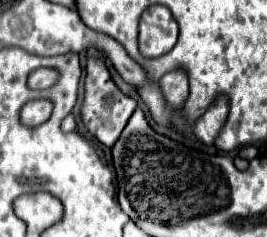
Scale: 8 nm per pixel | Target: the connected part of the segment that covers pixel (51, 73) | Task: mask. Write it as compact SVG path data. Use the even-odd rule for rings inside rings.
M39 68L32 72L28 78L30 89L48 89L58 81L58 73L50 68Z

